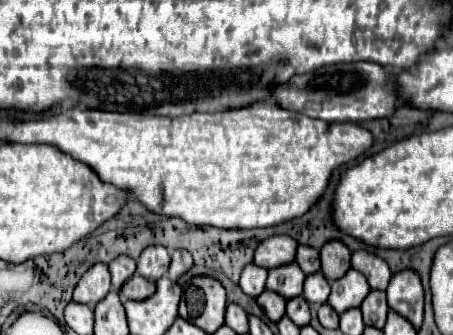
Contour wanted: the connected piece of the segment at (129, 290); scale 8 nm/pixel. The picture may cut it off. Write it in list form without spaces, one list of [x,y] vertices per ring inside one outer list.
[[[133,275],[125,285],[123,285],[123,297],[125,299],[133,299],[133,301],[143,301],[147,297],[151,297],[155,293],[155,283],[141,277],[141,275]]]

